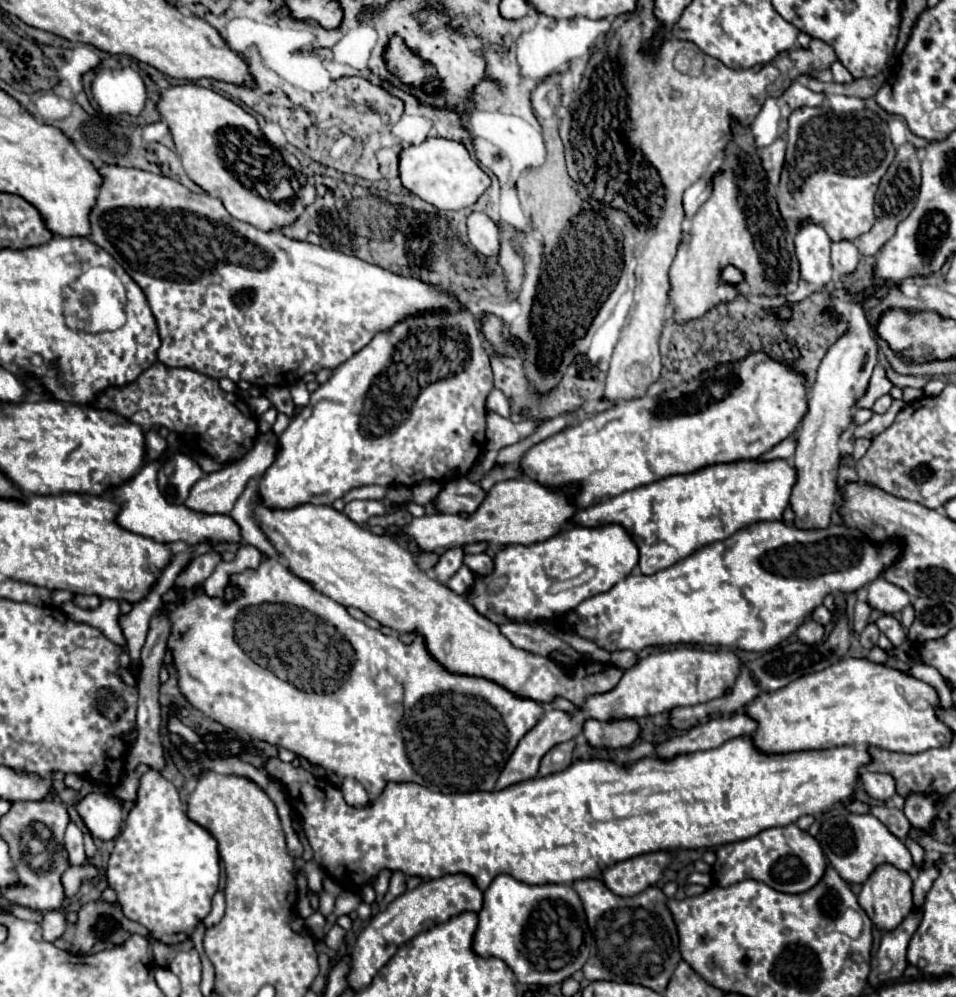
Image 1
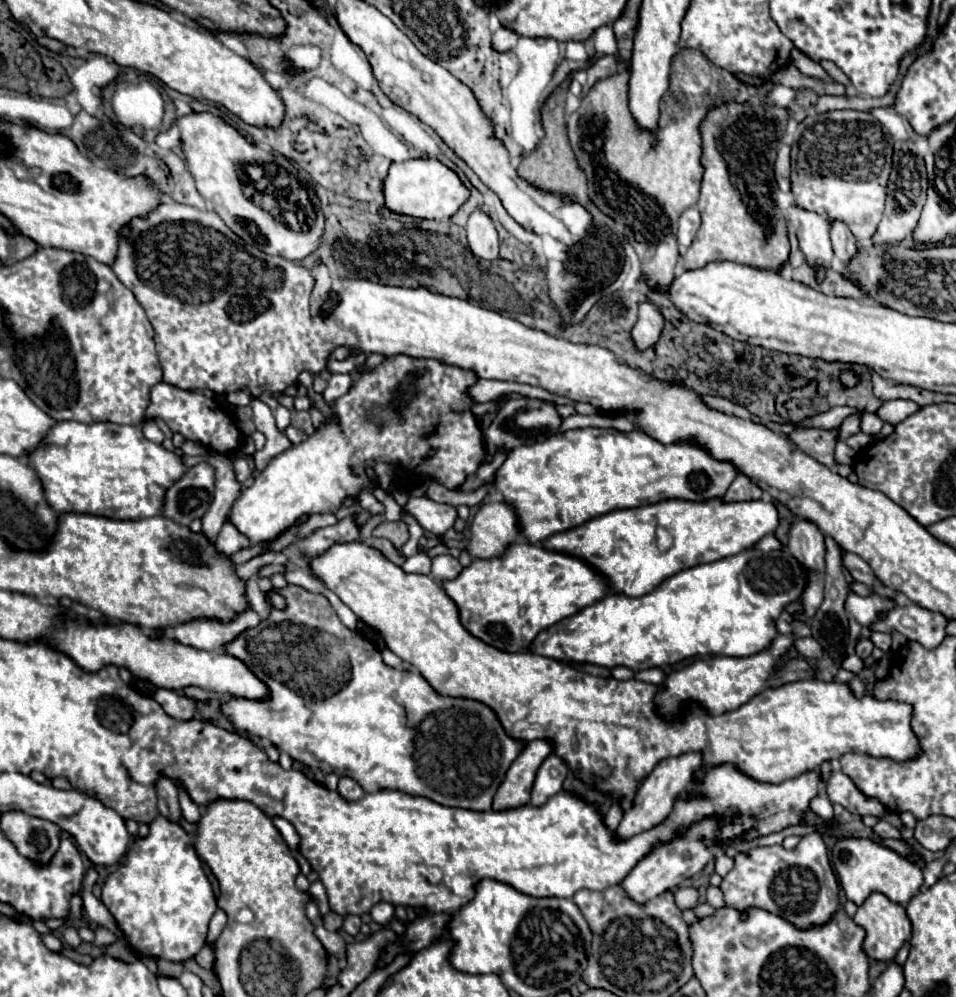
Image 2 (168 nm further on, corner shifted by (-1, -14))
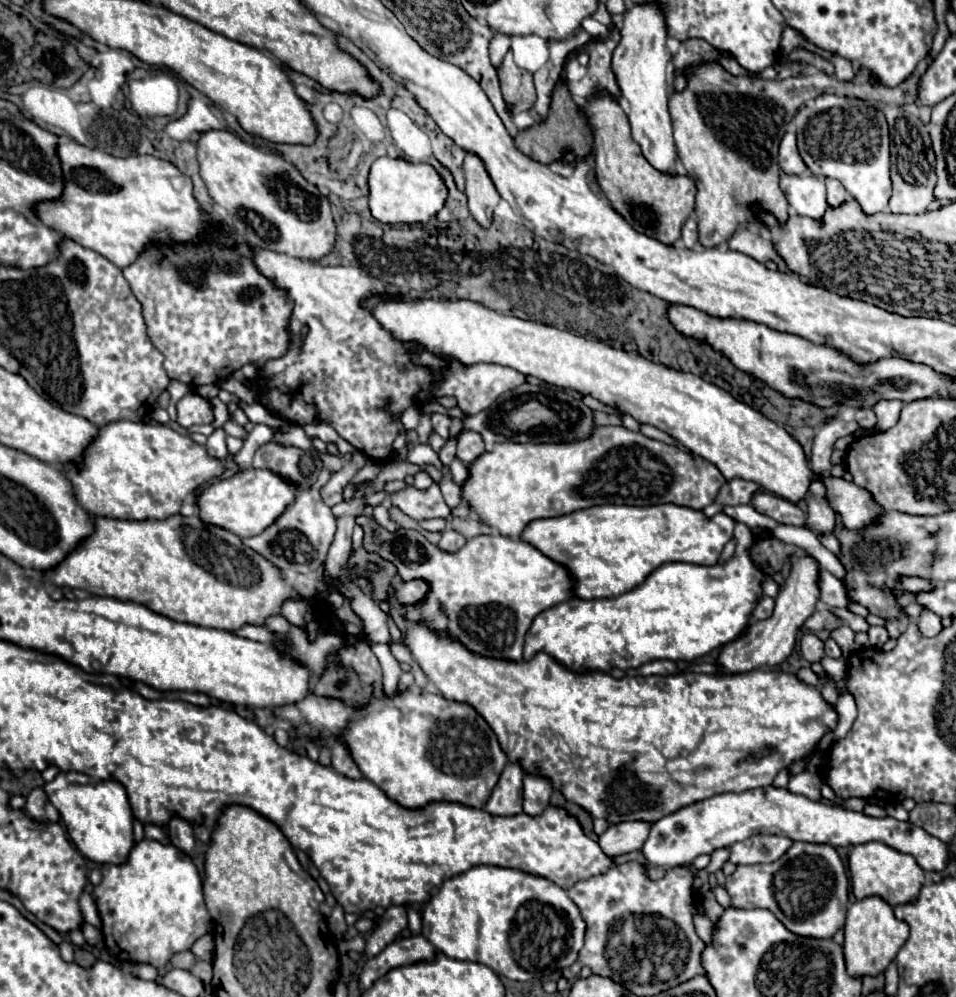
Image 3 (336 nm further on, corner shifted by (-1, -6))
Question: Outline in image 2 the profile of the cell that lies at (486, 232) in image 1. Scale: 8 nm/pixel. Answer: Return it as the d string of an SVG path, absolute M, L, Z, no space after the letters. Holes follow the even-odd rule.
M473 210L465 228L471 252L483 260L495 260L499 254L499 238L493 220L483 210Z

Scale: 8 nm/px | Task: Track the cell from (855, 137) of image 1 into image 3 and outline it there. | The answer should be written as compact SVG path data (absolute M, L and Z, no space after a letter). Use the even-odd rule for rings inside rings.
M821 94L815 98L813 108L801 106L793 118L797 130L797 148L807 164L809 172L819 178L835 178L853 200L859 202L863 214L879 214L887 210L887 202L891 196L891 180L889 180L889 128L883 112L879 112L871 102L857 98L841 98L833 94Z

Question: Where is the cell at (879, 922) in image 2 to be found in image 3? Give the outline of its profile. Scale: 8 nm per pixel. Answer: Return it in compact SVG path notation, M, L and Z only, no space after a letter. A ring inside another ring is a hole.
M869 896L869 898L853 902L847 912L845 942L843 942L847 972L851 976L867 976L867 974L875 976L875 974L887 970L889 962L897 956L897 952L905 944L907 936L909 936L907 922L895 918L891 904L887 904L883 898Z

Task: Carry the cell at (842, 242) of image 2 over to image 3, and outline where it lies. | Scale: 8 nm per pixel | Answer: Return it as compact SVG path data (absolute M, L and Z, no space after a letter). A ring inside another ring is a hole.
M825 178L825 184L827 184L827 202L831 208L837 208L839 204L845 204L851 198L849 192L837 180Z

